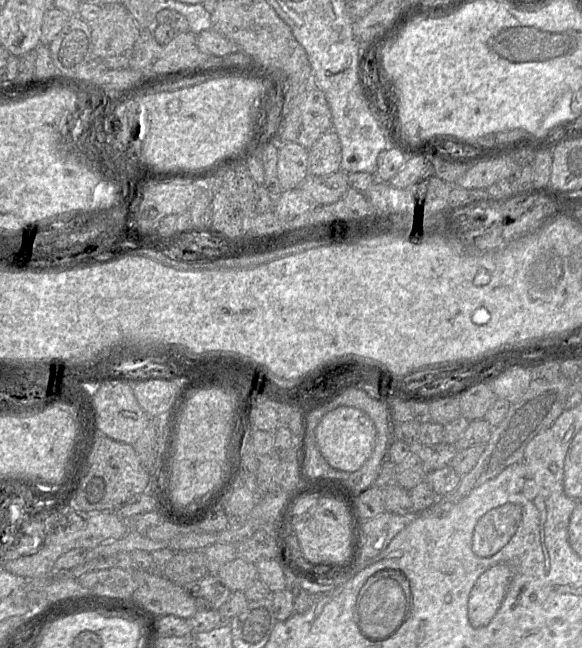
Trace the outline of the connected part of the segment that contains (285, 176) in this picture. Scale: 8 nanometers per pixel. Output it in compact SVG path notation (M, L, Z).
M279 142L277 176L282 190L298 187L308 175L309 150L296 142Z

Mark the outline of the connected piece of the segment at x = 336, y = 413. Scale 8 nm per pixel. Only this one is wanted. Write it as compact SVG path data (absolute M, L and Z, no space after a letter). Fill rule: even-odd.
M340 406L322 417L315 429L315 438L320 453L333 469L352 473L359 470L371 456L376 442L376 429L365 412Z

